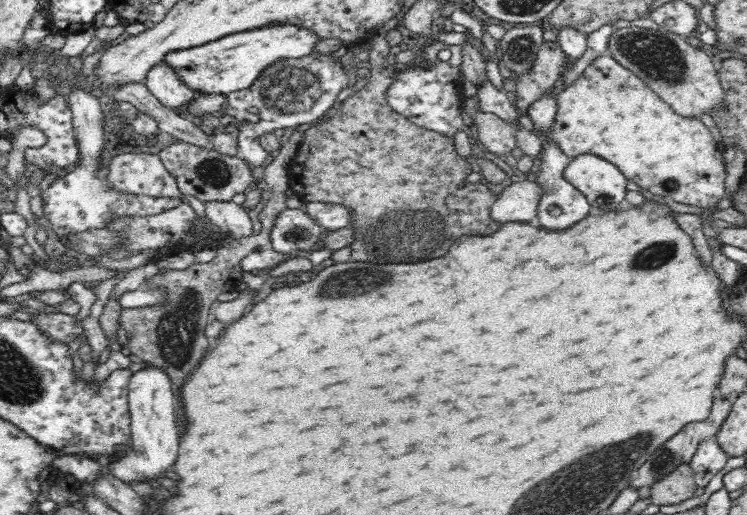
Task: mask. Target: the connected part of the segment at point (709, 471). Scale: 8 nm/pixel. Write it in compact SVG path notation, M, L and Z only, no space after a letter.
M714 438L703 440L689 462L697 486L708 486L708 482L726 466L729 457Z

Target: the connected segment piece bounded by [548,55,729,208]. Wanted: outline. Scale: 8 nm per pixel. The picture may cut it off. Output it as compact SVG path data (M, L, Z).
M610 55L598 56L593 60L570 86L556 96L556 100L556 118L548 135L571 159L591 152L615 164L627 180L644 190L698 208L712 208L725 196L729 180L726 178L724 149L700 118L680 116L669 104L658 104L662 102L661 98L635 72L624 68Z

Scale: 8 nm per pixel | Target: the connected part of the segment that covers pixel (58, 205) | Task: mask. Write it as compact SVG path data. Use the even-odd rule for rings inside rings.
M68 76L65 83L70 86L69 107L72 111L72 127L78 143L78 160L73 171L63 178L55 179L46 190L41 192L44 216L50 221L49 225L52 226L60 241L66 247L73 249L67 238L72 233L93 228L107 228L107 224L116 217L155 215L168 208L176 208L180 204L179 198L148 197L118 192L115 188L111 188L111 184L107 184L105 177L100 178L98 175L100 154L105 142L100 102L90 93L90 90L73 80L73 77Z

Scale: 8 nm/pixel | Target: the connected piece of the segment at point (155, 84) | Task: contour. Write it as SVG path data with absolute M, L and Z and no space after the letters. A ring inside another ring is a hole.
M163 60L148 70L147 89L166 107L175 112L194 100L194 90L188 88L174 72L170 64Z

